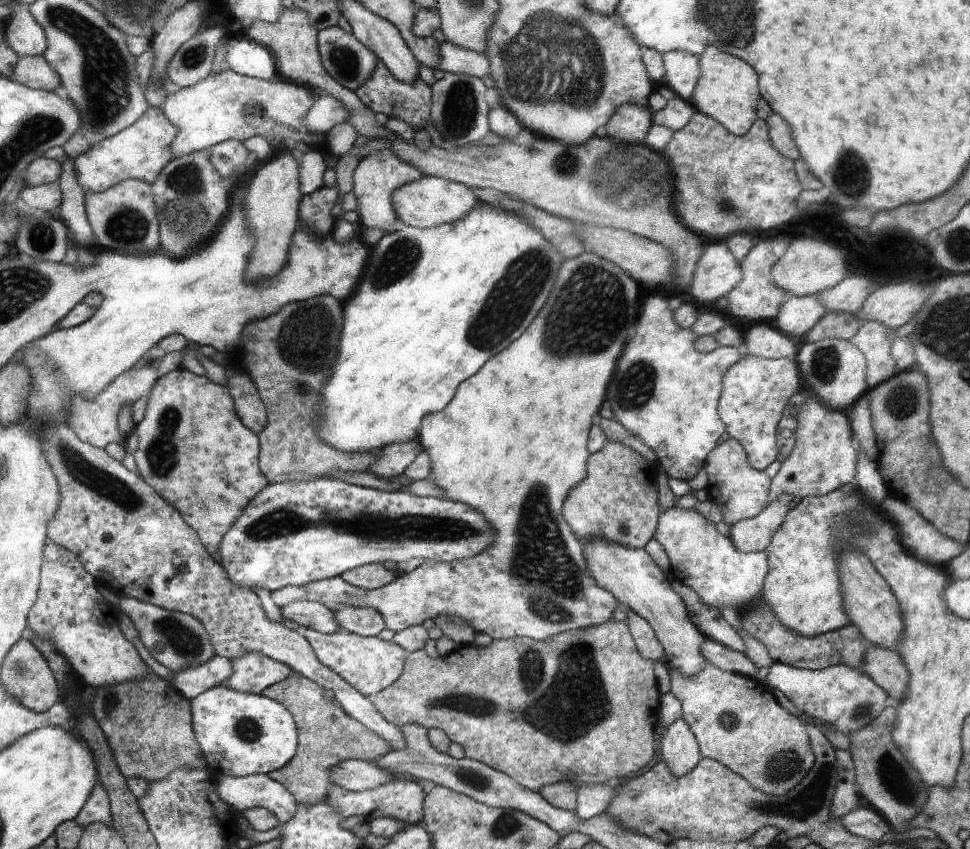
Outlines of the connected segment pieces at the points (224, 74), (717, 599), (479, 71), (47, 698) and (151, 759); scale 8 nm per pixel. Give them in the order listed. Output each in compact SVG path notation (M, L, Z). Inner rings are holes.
M227 66L220 72L214 72L213 75L203 78L197 85L181 88L178 92L172 93L163 107L172 122L181 126L181 134L175 141L175 158L204 149L212 149L230 139L245 141L254 135L262 135L268 142L269 140L301 140L324 153L327 152L325 135L311 133L304 122L306 113L313 107L317 98L313 97L309 89L288 80L281 82L255 79L238 74L237 70Z
M678 506L661 509L660 522L653 536L664 547L670 559L670 570L674 578L686 583L702 598L702 604L719 608L733 606L738 612L746 612L764 595L765 576L769 572L766 551L741 553L730 544L730 538L714 530L696 508Z
M446 41L439 43L441 63L437 68L446 73L460 73L485 80L487 88L498 87L491 77L491 62L486 53L476 52Z
M29 637L22 639L12 652L6 657L3 664L3 687L28 708L39 713L48 712L53 706L62 702L63 692L57 673L51 667L51 662Z
M153 672L145 681L98 687L93 713L109 738L118 764L127 778L144 777L150 782L167 779L180 767L206 767L207 758L197 737L192 701L188 700L168 679Z

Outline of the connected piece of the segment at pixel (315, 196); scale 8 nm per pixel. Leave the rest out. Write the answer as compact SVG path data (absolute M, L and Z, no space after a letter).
M323 186L320 190L307 194L301 204L301 219L303 220L303 225L316 226L318 232L330 232L332 222L334 222L335 225L337 221L336 218L332 216L332 207L339 199L338 188L327 188Z

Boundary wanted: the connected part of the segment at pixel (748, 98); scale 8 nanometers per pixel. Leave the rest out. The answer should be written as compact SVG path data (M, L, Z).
M708 45L698 58L701 75L690 98L696 112L714 117L738 136L750 132L750 126L756 122L756 107L761 97L758 74L754 72L754 68L714 45Z

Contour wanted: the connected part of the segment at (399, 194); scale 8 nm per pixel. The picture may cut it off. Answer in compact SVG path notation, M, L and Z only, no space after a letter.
M423 175L418 180L399 186L393 192L392 199L397 218L405 225L420 228L432 228L454 222L472 211L479 202L470 187L436 175Z

